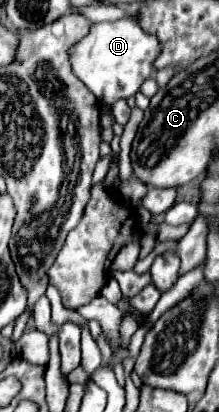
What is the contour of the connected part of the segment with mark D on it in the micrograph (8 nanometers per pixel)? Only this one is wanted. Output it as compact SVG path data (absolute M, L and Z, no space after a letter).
M122 18L118 22L92 24L88 34L70 48L72 72L84 82L84 86L102 102L114 104L120 98L134 96L142 82L154 74L152 62L158 56L160 44L154 34L140 28L138 20Z

